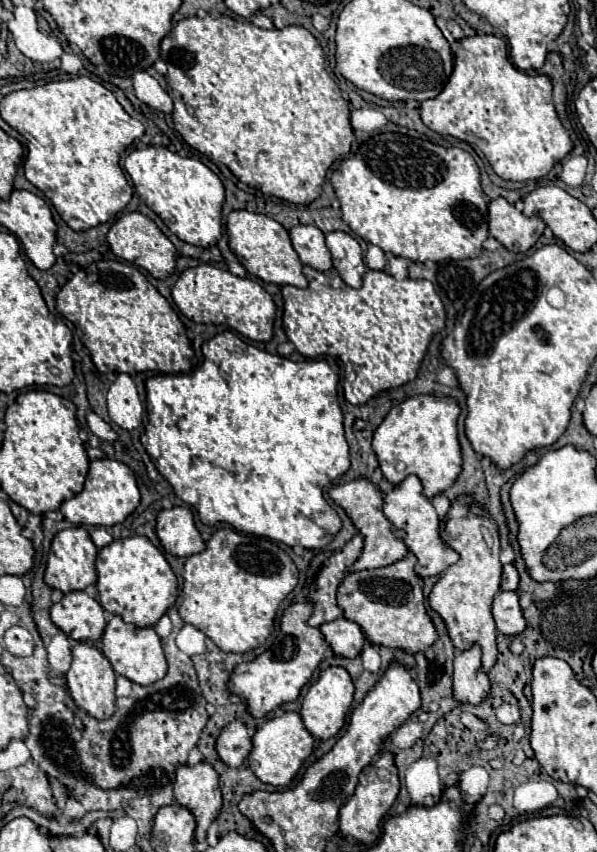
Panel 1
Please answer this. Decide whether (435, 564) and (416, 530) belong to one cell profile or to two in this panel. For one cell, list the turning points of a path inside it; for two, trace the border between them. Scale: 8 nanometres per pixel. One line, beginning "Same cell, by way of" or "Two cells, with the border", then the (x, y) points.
Same cell, by way of (425, 548)

